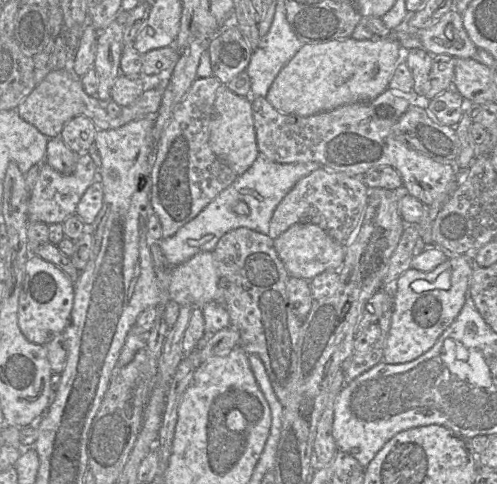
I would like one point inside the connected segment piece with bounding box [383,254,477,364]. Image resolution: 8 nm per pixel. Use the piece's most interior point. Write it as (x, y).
(426, 303)

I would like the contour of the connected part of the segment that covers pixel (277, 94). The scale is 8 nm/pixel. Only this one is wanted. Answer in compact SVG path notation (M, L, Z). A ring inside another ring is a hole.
M349 37L324 43L306 43L281 69L269 88L266 99L278 111L298 116L311 116L346 104L371 101L389 88L396 65L402 59L403 50L396 39L357 40Z

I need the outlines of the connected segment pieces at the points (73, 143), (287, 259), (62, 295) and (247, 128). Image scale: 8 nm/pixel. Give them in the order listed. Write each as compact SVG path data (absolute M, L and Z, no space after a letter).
M78 115L65 124L59 138L76 155L82 155L94 148L97 131L98 129L91 119Z
M297 223L274 239L274 247L290 276L311 281L327 271L338 271L344 262L345 246L336 242L324 229L313 223Z
M32 254L25 264L24 281L19 297L18 325L25 338L44 345L54 336L62 334L68 324L74 302L74 282L56 265Z
M222 84L216 91L214 111L210 122L209 144L214 154L240 176L259 155L251 107L251 96L242 97Z

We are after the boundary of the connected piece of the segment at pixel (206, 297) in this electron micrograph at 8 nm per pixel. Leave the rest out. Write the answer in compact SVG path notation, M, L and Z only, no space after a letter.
M200 252L172 268L170 300L179 305L203 308L207 303L223 303L223 291L212 252Z

